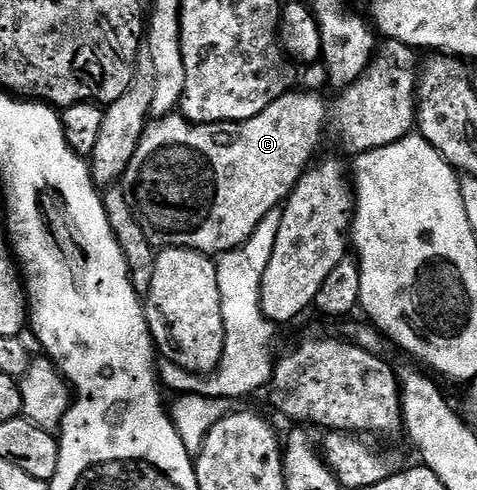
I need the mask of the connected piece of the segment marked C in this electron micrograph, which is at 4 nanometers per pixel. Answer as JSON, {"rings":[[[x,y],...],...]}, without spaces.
{"rings":[[[291,92],[280,96],[260,116],[247,122],[217,122],[197,126],[175,112],[151,121],[142,133],[136,156],[120,179],[132,212],[155,248],[175,246],[221,256],[242,246],[268,216],[290,197],[308,167],[319,157],[318,145],[326,130],[326,102],[318,94]]]}

